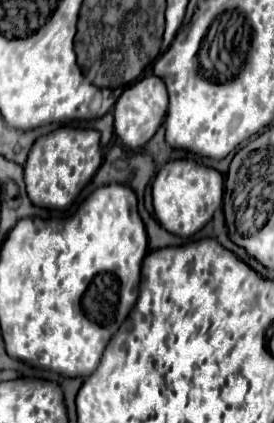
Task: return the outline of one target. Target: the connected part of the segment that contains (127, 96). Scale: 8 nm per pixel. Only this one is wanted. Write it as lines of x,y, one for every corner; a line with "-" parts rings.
149,74
143,80
139,80
137,84
129,86
119,96
119,100
115,102
115,108
113,108
115,134
123,142
123,146
127,146
131,150
137,150
137,148
145,146
151,140
151,136
157,132
157,128
161,126
161,122
165,118
165,112
167,112
167,102
169,100
167,100
165,82
155,74

